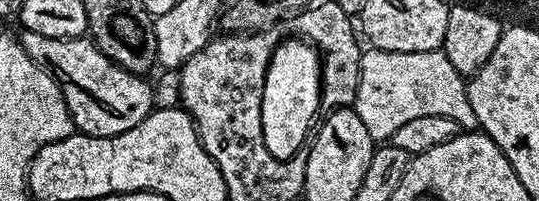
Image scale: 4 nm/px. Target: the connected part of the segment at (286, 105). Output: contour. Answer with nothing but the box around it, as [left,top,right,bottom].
[263,37,322,160]

